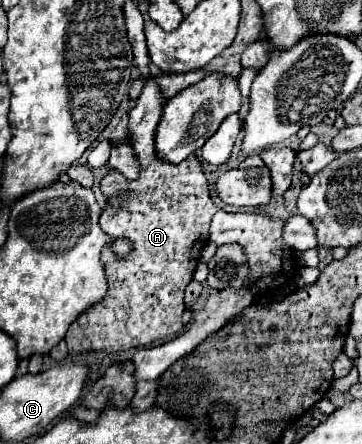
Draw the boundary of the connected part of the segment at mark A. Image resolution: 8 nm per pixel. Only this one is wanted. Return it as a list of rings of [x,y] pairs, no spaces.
[[[150,78],[136,102],[136,108],[130,110],[128,122],[130,146],[138,158],[140,176],[128,180],[122,172],[112,170],[100,182],[106,202],[112,196],[120,198],[118,206],[104,206],[100,228],[110,236],[110,240],[128,240],[132,250],[126,258],[118,258],[108,244],[102,248],[102,262],[110,282],[108,294],[102,304],[92,306],[70,326],[66,334],[70,354],[94,352],[98,358],[104,358],[106,354],[168,340],[184,328],[180,320],[186,310],[184,288],[192,280],[198,254],[208,242],[210,220],[218,206],[210,198],[208,180],[194,154],[180,164],[168,164],[156,156],[154,130],[162,116],[162,106],[164,98],[160,96],[156,82]]]

